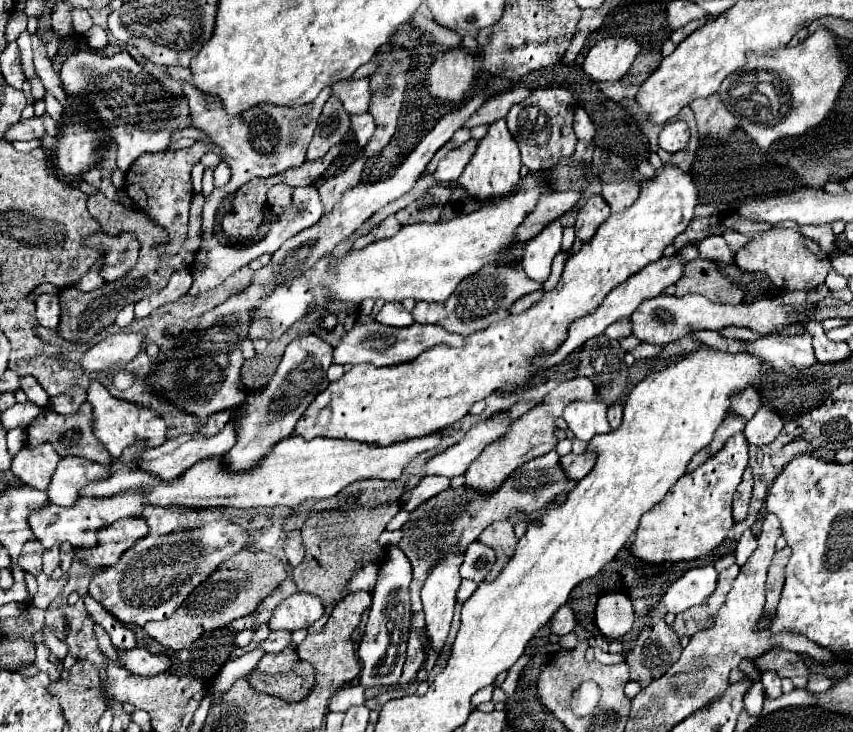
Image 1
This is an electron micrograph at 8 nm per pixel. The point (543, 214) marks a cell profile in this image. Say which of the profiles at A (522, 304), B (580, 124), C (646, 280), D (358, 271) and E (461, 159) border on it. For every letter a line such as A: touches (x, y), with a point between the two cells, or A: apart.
A: apart
B: apart
C: apart
D: touches (529, 213)
E: apart

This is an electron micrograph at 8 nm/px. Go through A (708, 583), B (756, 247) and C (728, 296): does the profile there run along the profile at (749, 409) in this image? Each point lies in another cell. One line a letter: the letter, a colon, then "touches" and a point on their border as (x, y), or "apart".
A: apart
B: apart
C: apart

